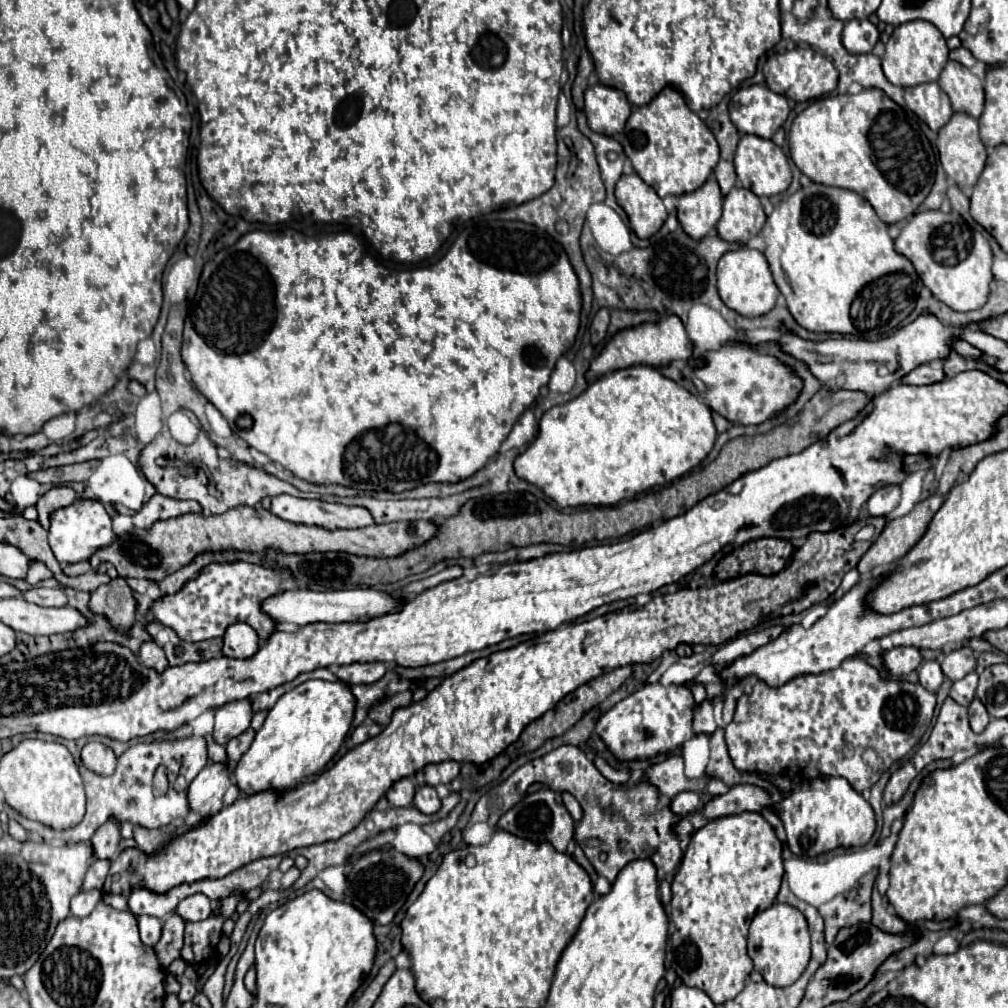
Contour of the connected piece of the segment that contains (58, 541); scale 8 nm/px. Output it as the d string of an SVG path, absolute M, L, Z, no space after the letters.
M78 499L74 505L62 507L56 513L52 513L52 523L48 533L50 533L48 541L50 541L52 553L60 563L88 561L98 549L104 549L114 541L110 515L106 513L100 501L90 501L90 499Z

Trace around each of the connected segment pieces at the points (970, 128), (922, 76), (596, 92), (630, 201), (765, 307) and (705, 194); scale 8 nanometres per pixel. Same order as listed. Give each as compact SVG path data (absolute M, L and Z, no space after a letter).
M954 113L952 119L940 129L938 133L938 155L942 161L942 167L950 181L954 181L960 189L962 187L974 187L984 165L986 165L986 147L982 145L978 137L978 121L964 113Z
M910 21L894 29L886 43L886 53L882 57L882 69L886 79L896 87L916 87L922 83L938 81L942 69L948 63L948 47L942 33L928 21Z
M606 85L588 87L584 93L586 117L590 129L602 135L616 135L624 131L624 125L632 113L626 95L620 89L610 89Z
M636 173L620 177L616 183L616 201L626 211L630 227L640 239L656 235L668 217L662 199Z
M740 247L722 255L718 263L718 293L720 299L742 317L758 317L770 313L780 295L764 253L750 247Z
M714 177L706 181L700 189L684 193L678 199L678 221L686 235L694 241L706 237L706 233L718 223L722 215L722 193Z

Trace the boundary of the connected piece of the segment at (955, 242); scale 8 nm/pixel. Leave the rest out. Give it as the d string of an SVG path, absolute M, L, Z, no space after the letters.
M956 211L914 213L894 241L896 251L908 257L932 295L954 311L974 311L988 301L992 283L992 251L986 237L974 231Z

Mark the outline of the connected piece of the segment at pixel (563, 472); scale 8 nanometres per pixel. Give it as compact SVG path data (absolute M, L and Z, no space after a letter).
M634 365L606 373L570 403L548 409L540 419L538 435L528 449L516 457L514 469L518 477L540 487L560 507L606 507L634 499L646 489L662 485L662 477L670 483L690 473L712 451L714 441L716 427L706 403L654 367Z

